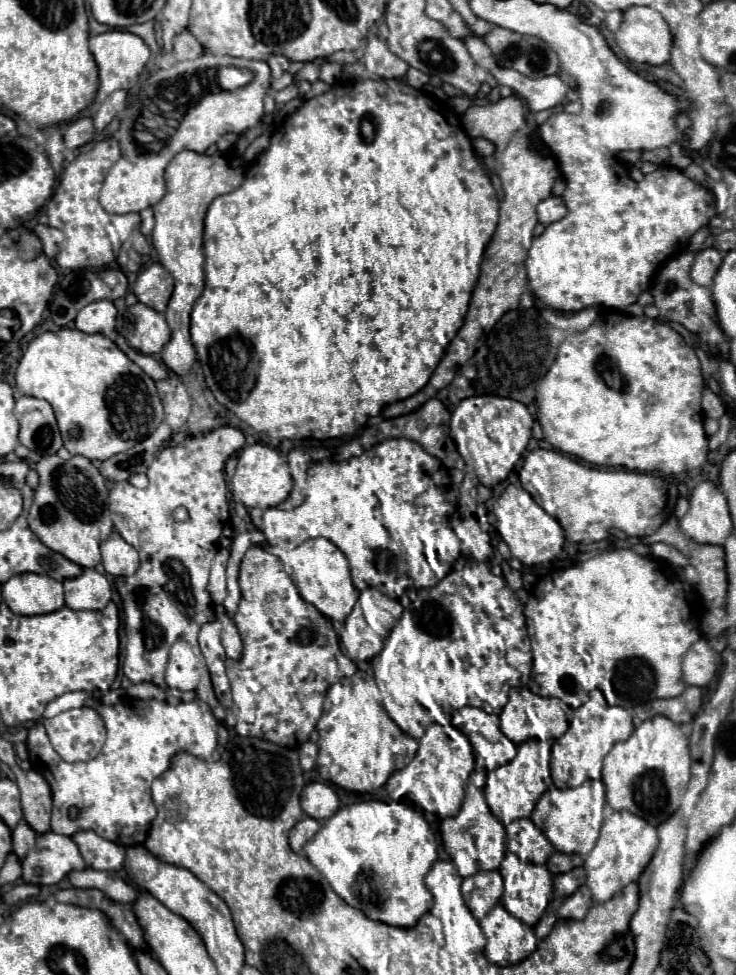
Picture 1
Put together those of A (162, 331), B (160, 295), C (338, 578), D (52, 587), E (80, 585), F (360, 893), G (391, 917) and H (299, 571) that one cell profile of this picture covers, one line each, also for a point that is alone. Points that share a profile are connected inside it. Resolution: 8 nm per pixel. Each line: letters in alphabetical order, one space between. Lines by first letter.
A
B
C H
D
E
F G

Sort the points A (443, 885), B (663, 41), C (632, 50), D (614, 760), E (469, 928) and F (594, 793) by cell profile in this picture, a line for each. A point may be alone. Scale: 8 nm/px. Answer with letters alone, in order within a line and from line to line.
A E
B C
D
F

